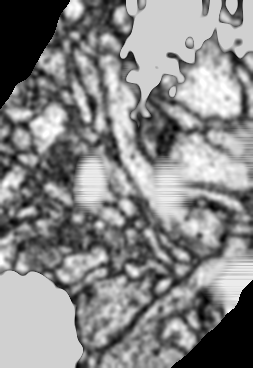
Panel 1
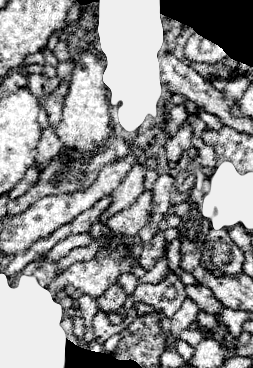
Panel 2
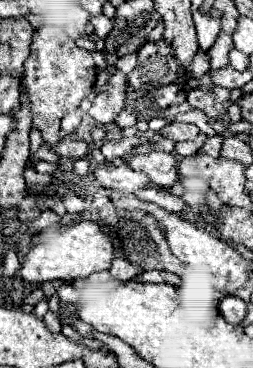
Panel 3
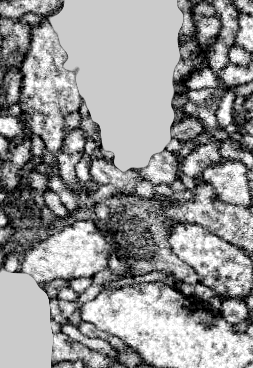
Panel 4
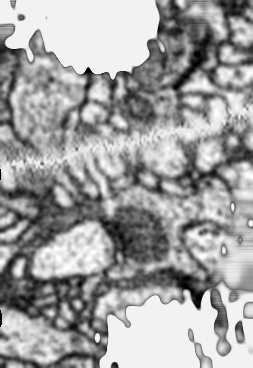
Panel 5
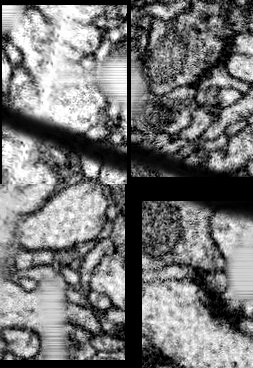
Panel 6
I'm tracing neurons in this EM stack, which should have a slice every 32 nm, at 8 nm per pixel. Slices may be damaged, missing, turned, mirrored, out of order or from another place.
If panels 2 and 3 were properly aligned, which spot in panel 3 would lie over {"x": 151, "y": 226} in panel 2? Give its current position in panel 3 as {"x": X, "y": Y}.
{"x": 155, "y": 144}

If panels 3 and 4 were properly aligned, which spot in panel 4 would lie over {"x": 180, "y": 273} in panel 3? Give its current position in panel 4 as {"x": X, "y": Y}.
{"x": 180, "y": 273}

